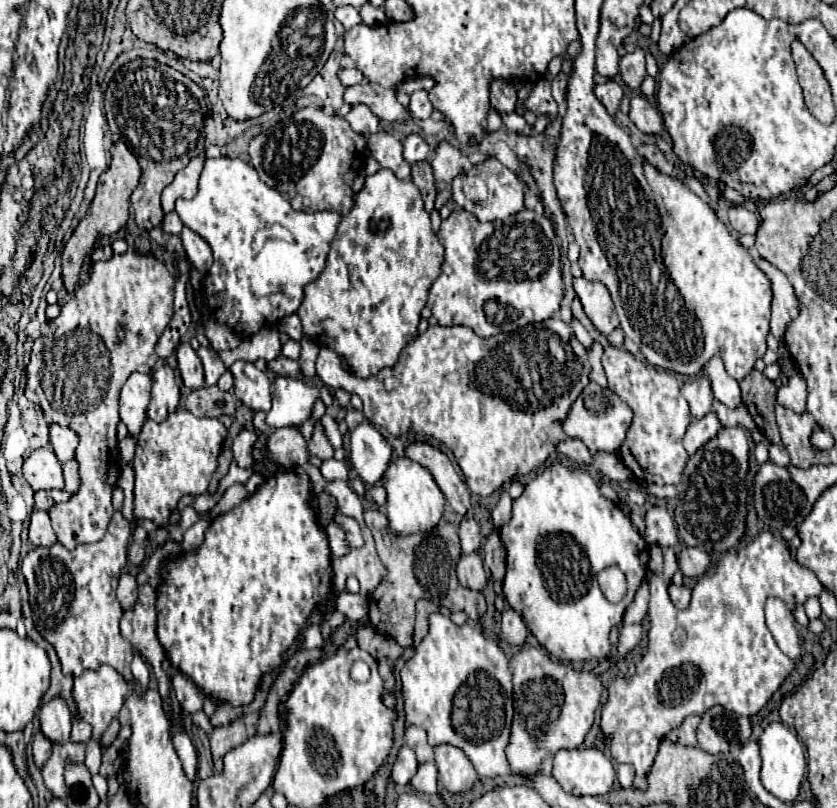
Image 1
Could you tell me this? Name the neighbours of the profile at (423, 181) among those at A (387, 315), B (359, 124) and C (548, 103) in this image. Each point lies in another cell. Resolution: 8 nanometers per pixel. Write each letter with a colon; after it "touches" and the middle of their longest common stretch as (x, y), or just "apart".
A: touches (420, 194)
B: apart
C: apart

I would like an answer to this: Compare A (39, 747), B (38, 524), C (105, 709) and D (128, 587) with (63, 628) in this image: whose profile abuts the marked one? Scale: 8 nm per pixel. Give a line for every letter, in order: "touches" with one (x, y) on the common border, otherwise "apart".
A: apart
B: touches (45, 546)
C: touches (110, 666)
D: touches (116, 589)

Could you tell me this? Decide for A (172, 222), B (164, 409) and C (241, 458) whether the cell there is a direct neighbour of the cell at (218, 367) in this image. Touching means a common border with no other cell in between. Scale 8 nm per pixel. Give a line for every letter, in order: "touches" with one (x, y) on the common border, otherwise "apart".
A: apart
B: apart
C: apart

